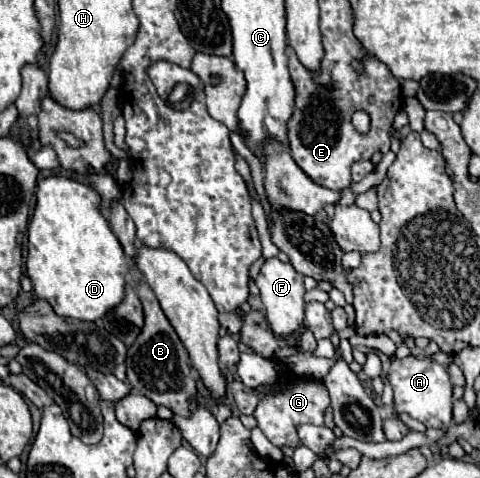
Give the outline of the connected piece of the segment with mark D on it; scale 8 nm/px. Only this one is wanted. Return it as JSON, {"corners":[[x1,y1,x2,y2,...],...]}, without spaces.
{"corners":[[51,175,37,185,37,205,29,223,27,235,27,275,33,283,33,291,39,299,57,303,57,315,77,321,101,319,109,309,117,307,125,293,125,275,129,273,129,257,125,255,119,239,113,235,109,221,103,215,99,193,81,181]]}

